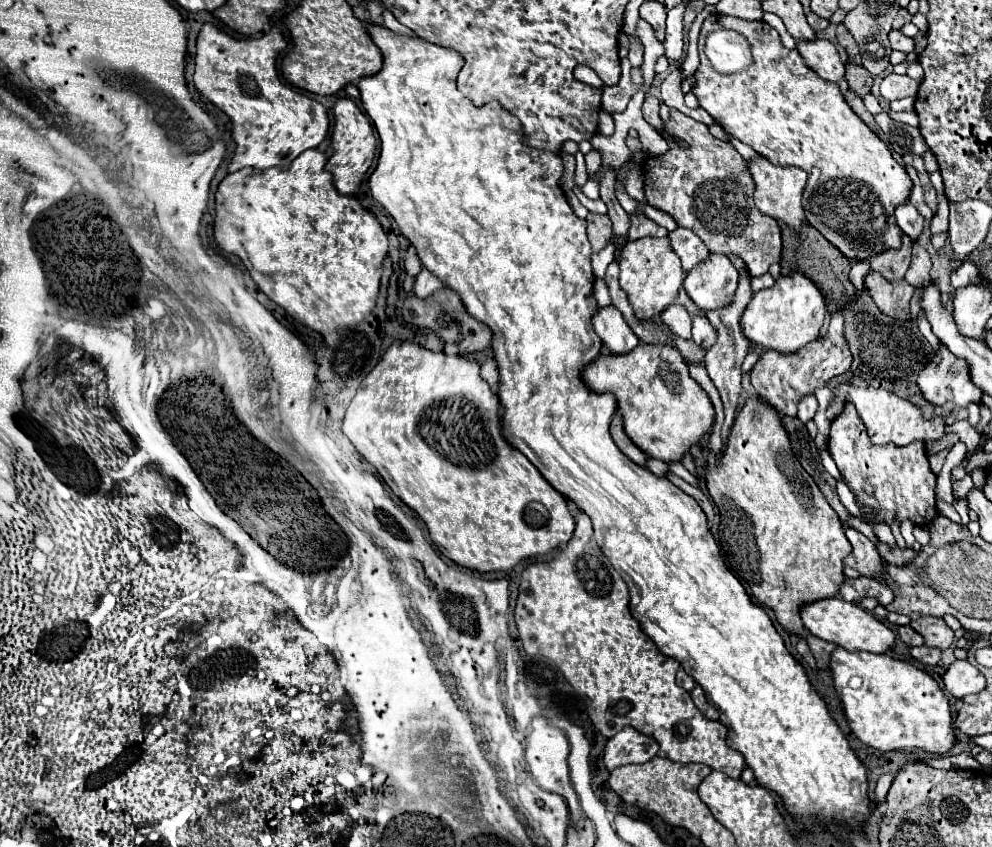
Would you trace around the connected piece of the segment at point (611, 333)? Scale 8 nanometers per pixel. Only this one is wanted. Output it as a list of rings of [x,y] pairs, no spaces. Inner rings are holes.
[[[615,305],[597,307],[593,313],[593,329],[601,337],[603,345],[607,345],[609,353],[629,353],[639,343],[637,335],[631,331],[623,313]]]

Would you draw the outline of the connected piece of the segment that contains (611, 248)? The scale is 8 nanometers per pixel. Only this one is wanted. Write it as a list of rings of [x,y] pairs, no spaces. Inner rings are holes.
[[[607,241],[605,249],[593,255],[593,273],[595,273],[595,277],[603,277],[607,265],[609,265],[613,259],[615,259],[615,245],[613,245],[613,241]]]

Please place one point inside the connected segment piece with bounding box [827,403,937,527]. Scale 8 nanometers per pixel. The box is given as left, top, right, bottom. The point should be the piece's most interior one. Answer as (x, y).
(903, 484)

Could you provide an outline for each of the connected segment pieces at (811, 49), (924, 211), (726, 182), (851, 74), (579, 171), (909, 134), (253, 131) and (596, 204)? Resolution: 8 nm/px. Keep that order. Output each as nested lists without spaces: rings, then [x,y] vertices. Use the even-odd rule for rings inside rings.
[[[827,39],[803,41],[797,45],[797,51],[805,57],[807,65],[817,71],[819,77],[833,83],[845,79],[845,63],[841,61],[841,55],[831,41]]]
[[[910,165],[904,166],[907,169],[907,173],[909,173],[909,177],[913,179],[913,189],[911,189],[911,203],[917,207],[917,211],[929,221],[931,217],[933,217],[933,211],[927,207],[927,203],[925,203],[925,199],[923,199],[923,187],[921,187],[921,181],[919,181],[919,175],[917,175],[917,171],[913,169]]]
[[[671,109],[671,117],[669,121],[665,121],[665,127],[661,129],[661,133],[669,145],[667,153],[645,155],[645,161],[643,161],[643,183],[645,183],[643,187],[645,187],[645,197],[649,205],[673,215],[679,227],[687,227],[695,235],[699,235],[713,253],[735,253],[737,257],[741,257],[751,277],[767,273],[773,263],[781,261],[781,249],[783,249],[781,229],[775,219],[763,215],[757,209],[753,201],[755,181],[747,169],[745,159],[737,153],[737,149],[731,143],[715,139],[709,133],[707,125],[697,123],[695,119],[683,115],[677,109]]]
[[[847,61],[847,83],[853,93],[865,97],[873,87],[873,75],[865,67],[857,67]]]
[[[577,153],[574,155],[576,162],[575,169],[575,184],[581,188],[587,179],[589,179],[589,175],[587,175],[587,169],[585,169],[585,159],[583,159],[583,153]]]
[[[885,111],[875,115],[875,121],[881,127],[881,131],[885,133],[887,145],[895,153],[899,153],[899,155],[905,155],[905,153],[923,155],[929,149],[917,127],[911,127],[911,125],[905,125],[905,123],[897,123]]]
[[[205,23],[201,27],[195,55],[195,87],[203,97],[207,97],[213,105],[217,105],[233,123],[233,141],[237,147],[229,163],[229,171],[239,171],[243,167],[269,169],[277,165],[289,165],[299,153],[317,147],[327,137],[329,131],[327,109],[319,101],[299,93],[279,77],[277,59],[286,47],[287,43],[277,27],[271,27],[271,31],[261,37],[243,41],[229,37],[211,23]]]
[[[581,191],[577,193],[577,197],[579,197],[579,201],[581,201],[581,203],[591,211],[591,213],[607,213],[607,207],[603,205],[603,201],[591,201],[591,199],[583,197]]]

